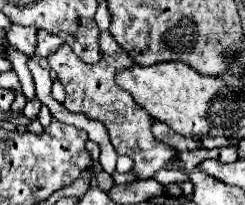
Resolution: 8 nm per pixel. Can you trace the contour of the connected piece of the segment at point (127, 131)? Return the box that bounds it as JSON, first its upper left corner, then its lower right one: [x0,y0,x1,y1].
[48,31,176,179]

